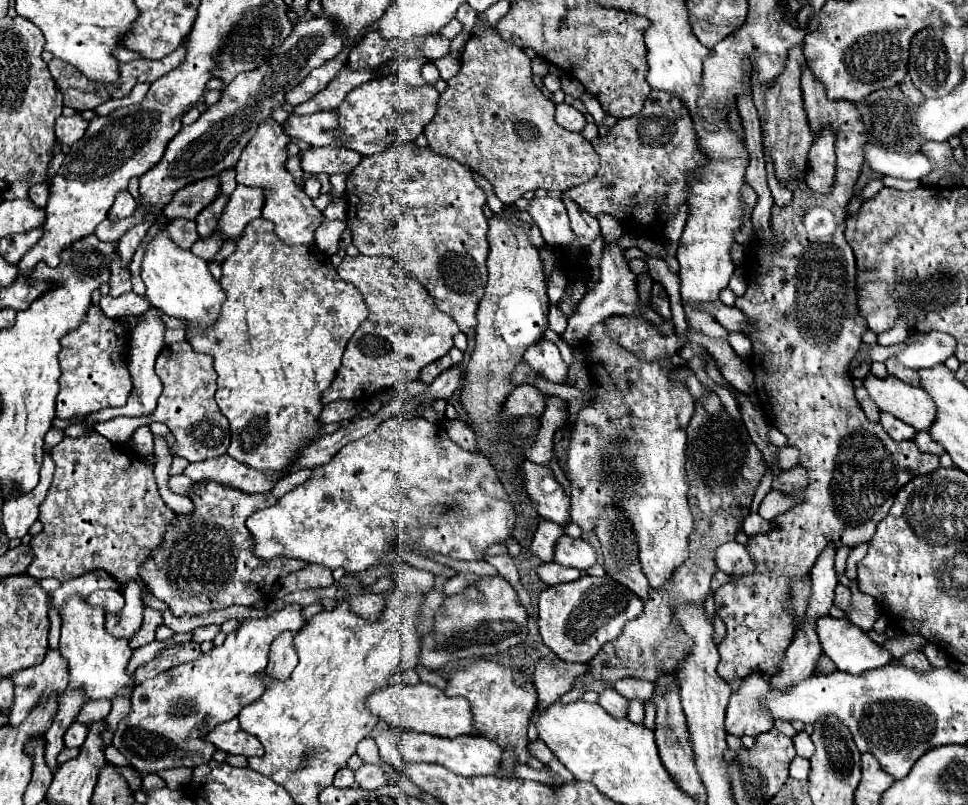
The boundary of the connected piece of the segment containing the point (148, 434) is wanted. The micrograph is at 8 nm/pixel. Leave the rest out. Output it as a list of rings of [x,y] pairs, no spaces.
[[[149,425],[141,426],[132,435],[136,451],[142,456],[148,456],[154,452],[153,434]]]

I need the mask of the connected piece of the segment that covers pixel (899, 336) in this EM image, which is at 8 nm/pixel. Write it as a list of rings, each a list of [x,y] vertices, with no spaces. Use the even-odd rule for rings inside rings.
[[[899,318],[899,320],[897,320],[897,326],[885,330],[885,334],[879,334],[879,336],[877,336],[877,342],[879,342],[881,346],[901,344],[901,342],[907,340],[909,332],[911,332],[911,330],[909,330],[909,324],[907,324],[903,318]]]

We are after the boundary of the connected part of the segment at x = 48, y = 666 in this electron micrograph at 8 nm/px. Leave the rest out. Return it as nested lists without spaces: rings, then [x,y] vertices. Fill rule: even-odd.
[[[47,650],[45,662],[23,670],[13,676],[15,680],[15,702],[11,706],[11,726],[19,726],[29,712],[43,698],[51,698],[55,694],[63,694],[69,684],[69,670],[65,658],[57,650]]]

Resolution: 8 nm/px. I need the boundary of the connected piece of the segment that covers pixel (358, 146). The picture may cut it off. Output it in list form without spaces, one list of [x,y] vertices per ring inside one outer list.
[[[399,74],[375,78],[353,88],[343,104],[335,108],[339,120],[337,138],[341,146],[355,150],[363,158],[383,152],[393,142],[413,142],[437,112],[437,98],[439,92],[431,84],[411,86]]]

